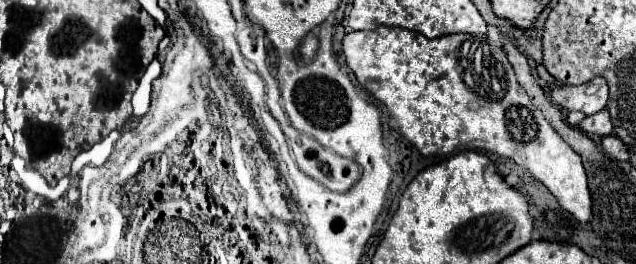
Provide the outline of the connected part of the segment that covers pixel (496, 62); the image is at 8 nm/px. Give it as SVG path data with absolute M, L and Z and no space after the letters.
M379 27L373 31L347 33L343 37L343 55L357 81L369 93L373 93L375 99L387 105L405 139L409 139L421 151L421 155L449 155L453 151L479 149L509 157L517 165L525 167L537 181L541 181L557 197L559 205L579 223L587 223L591 219L591 193L581 157L565 141L561 141L559 133L551 127L543 113L531 105L531 99L519 85L501 45L469 33L427 39L421 33L403 27Z

